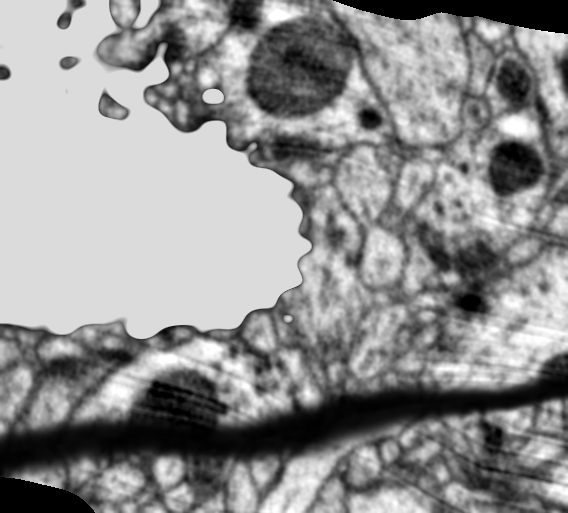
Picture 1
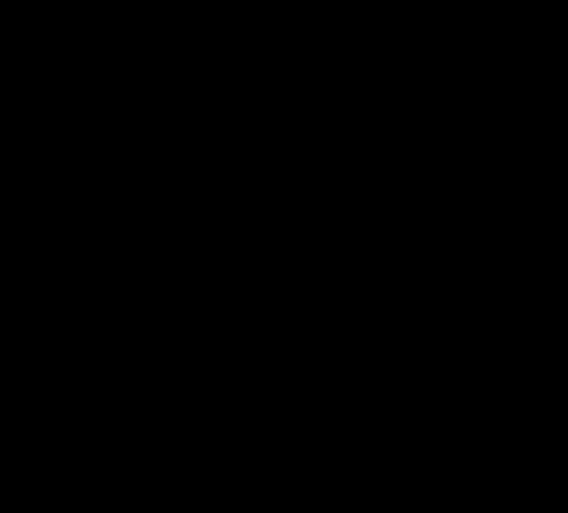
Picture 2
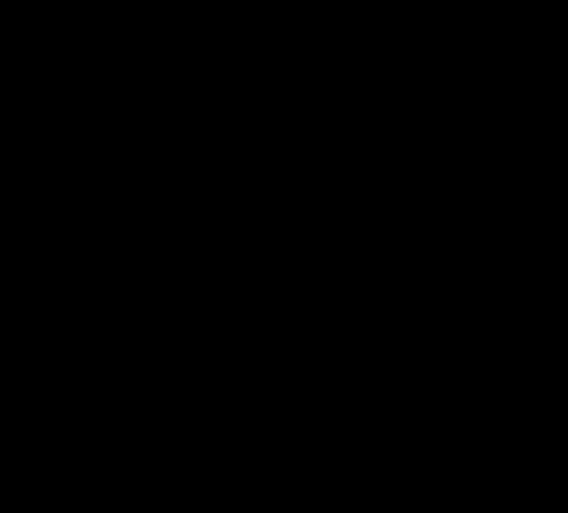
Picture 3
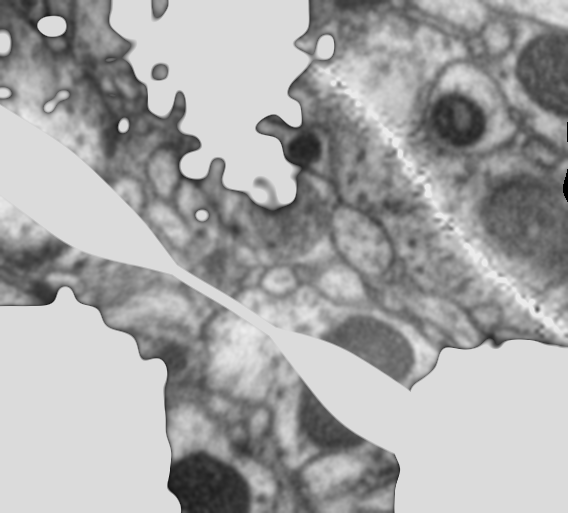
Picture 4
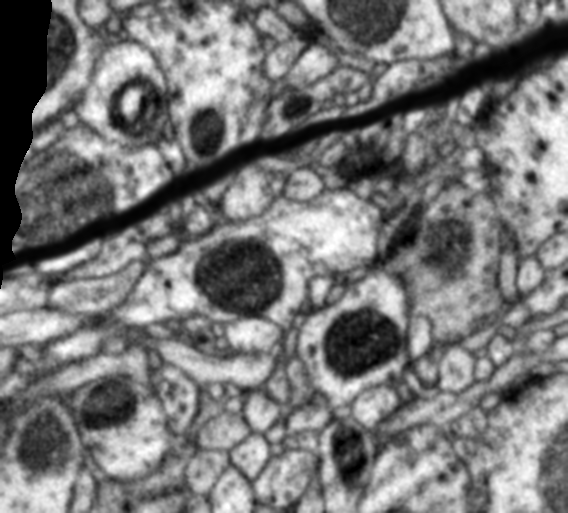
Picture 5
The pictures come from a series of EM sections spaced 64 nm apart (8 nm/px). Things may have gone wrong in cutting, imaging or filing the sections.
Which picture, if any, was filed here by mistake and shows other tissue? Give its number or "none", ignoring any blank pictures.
none

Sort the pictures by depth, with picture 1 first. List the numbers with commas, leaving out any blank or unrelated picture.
1, 5, 4

